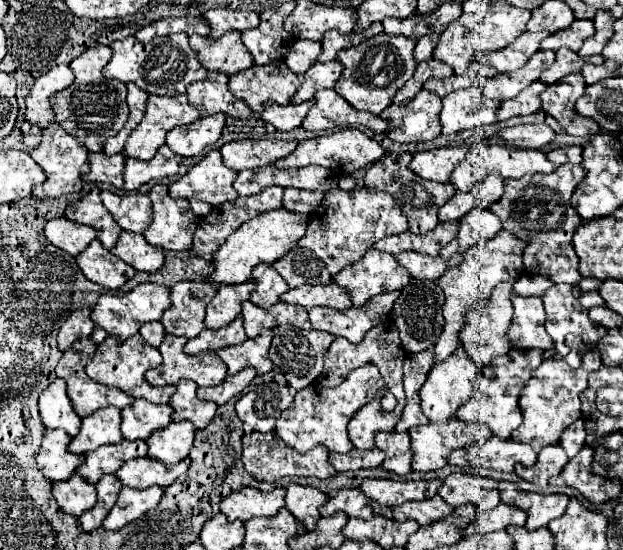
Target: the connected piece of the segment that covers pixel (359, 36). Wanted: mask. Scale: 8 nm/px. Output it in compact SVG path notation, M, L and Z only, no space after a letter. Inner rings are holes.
M372 24L364 32L348 32L348 34L340 34L336 30L330 30L322 38L322 54L318 56L318 62L332 62L342 48L356 46L356 44L360 44L380 32L382 32L382 24Z

